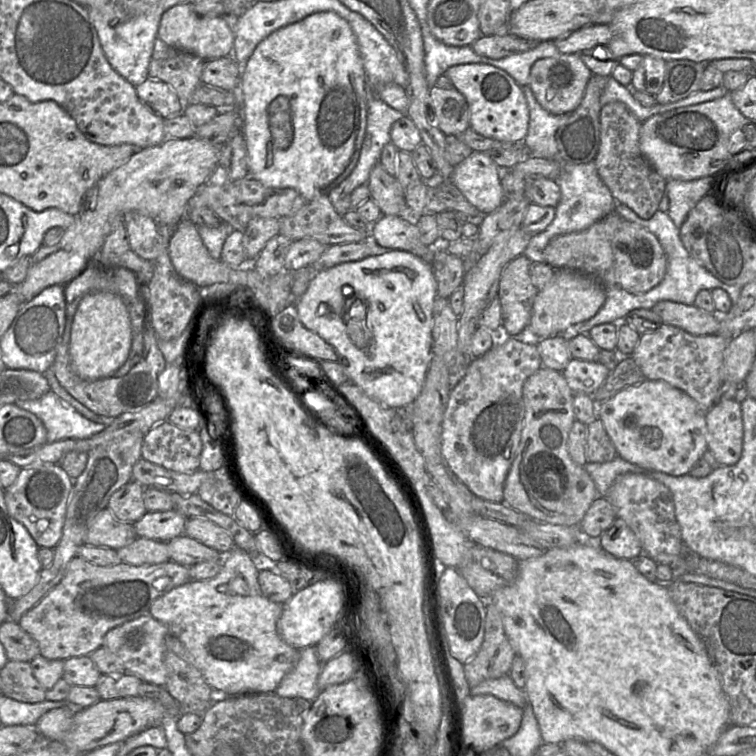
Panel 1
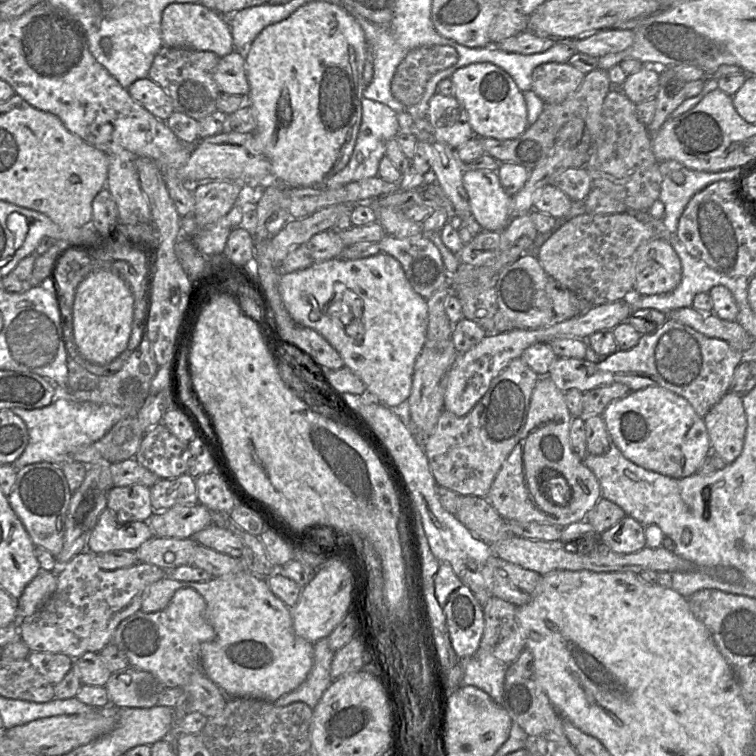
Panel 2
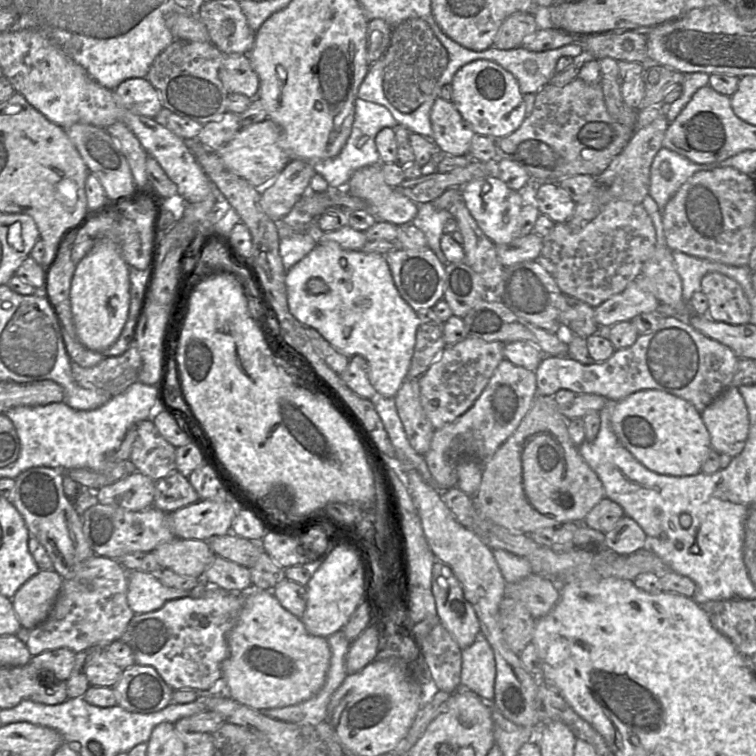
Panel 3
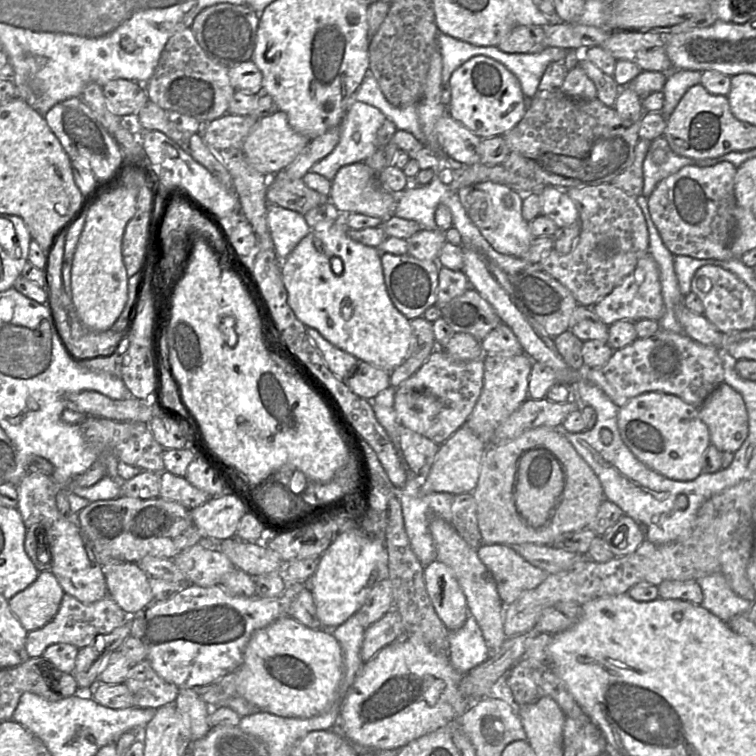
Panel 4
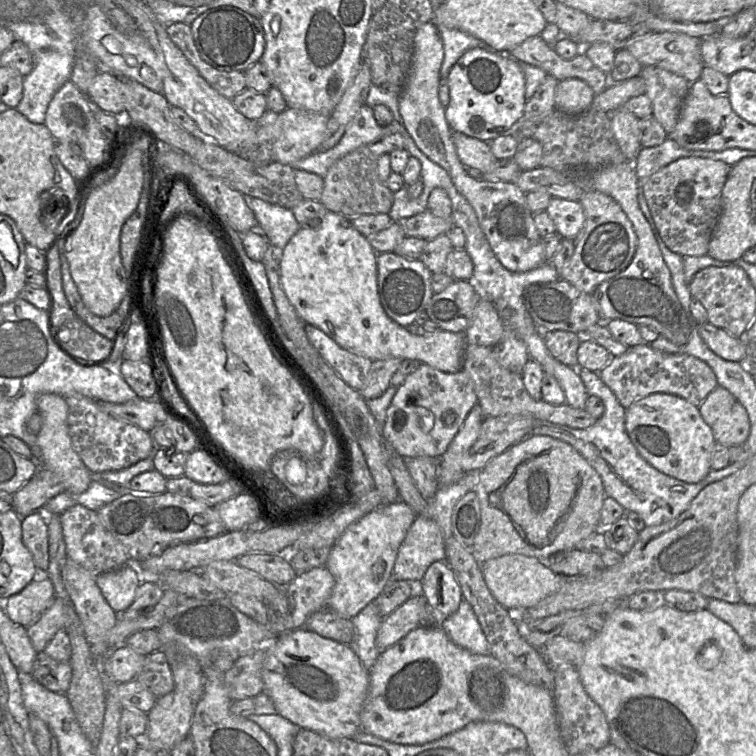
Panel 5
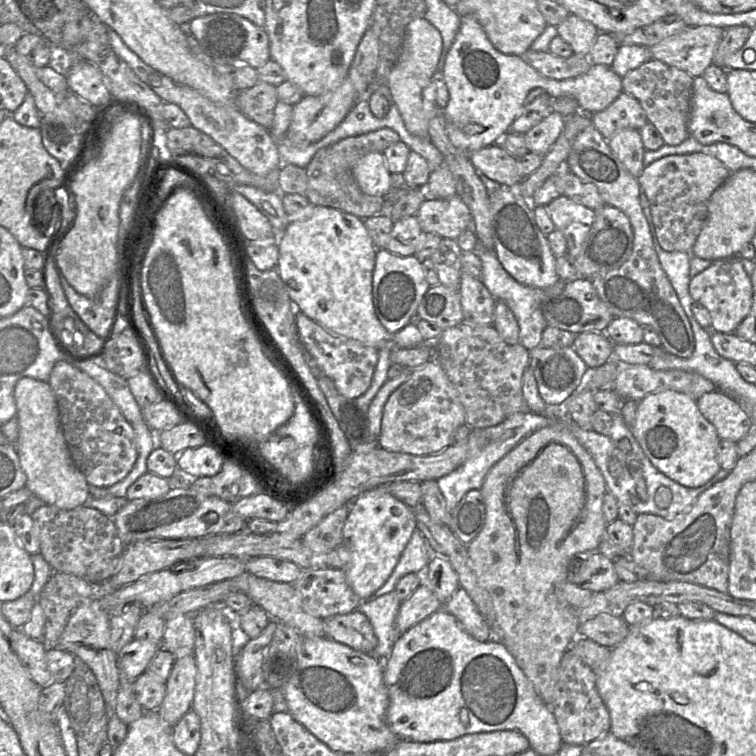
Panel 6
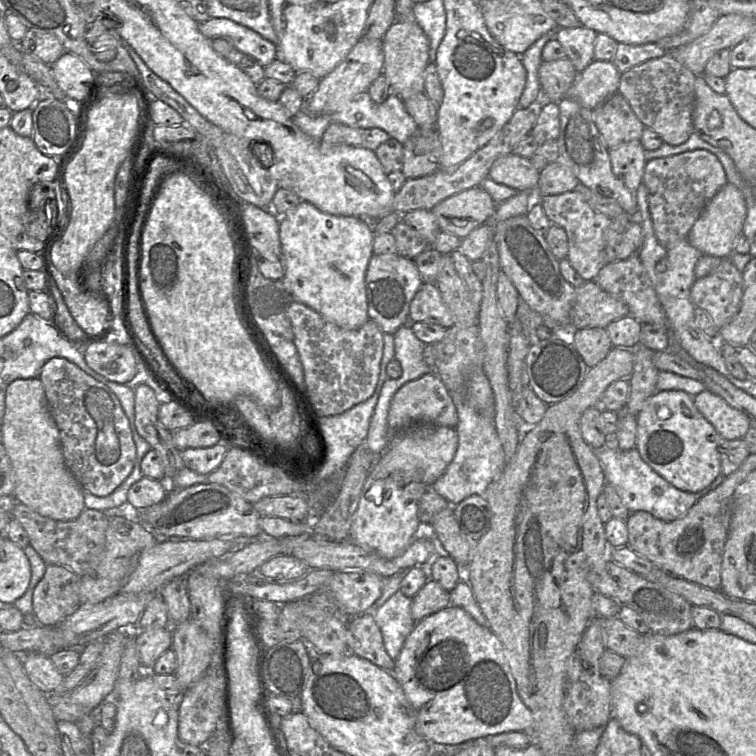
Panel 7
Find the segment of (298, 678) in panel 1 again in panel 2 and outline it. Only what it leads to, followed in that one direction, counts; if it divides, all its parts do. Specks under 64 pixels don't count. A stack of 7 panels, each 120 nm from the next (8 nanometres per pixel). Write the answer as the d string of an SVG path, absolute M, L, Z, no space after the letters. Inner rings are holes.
M328 638L313 643L313 666L305 681L293 691L279 697L276 706L287 706L303 702L314 709L322 695L332 683L331 663L335 652L328 645Z

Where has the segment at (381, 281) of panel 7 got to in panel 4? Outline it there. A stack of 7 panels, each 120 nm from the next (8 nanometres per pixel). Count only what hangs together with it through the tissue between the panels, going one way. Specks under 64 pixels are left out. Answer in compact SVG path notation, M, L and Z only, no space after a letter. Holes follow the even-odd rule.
M381 253L384 281L394 306L408 319L421 317L437 301L439 264L433 260L421 260L409 254Z

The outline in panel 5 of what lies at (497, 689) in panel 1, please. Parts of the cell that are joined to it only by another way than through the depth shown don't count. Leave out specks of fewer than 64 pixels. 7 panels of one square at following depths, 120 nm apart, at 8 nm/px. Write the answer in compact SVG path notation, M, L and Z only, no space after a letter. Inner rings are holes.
M464 598L457 611L442 620L441 628L459 647L473 654L490 654L489 643L474 610Z

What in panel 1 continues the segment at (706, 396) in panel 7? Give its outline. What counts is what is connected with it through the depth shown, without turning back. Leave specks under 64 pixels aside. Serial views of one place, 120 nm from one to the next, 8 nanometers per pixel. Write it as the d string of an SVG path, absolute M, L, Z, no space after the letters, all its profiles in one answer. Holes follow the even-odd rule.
M735 399L715 403L706 413L708 449L721 466L735 465L743 448L741 404Z

